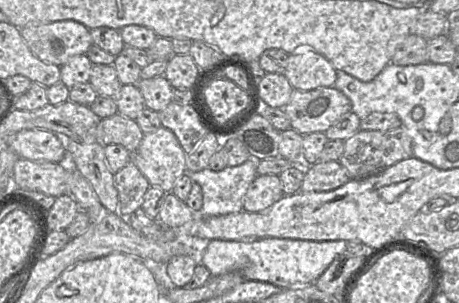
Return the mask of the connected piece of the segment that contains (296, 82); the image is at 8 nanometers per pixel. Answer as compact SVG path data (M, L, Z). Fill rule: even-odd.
M303 46L288 55L283 74L293 89L300 91L332 87L337 78L337 70L328 60Z

